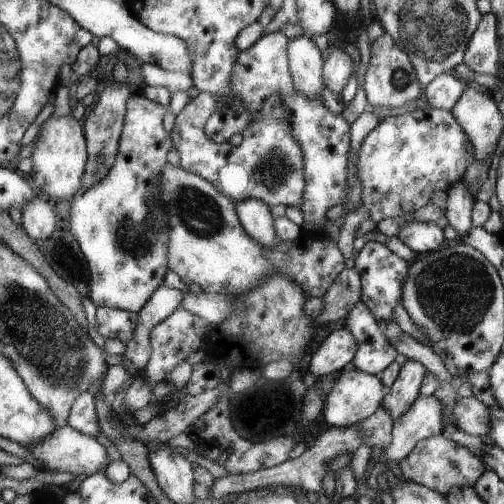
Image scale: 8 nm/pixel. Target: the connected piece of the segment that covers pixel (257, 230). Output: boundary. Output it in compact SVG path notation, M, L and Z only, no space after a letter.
M247 199L235 203L238 219L244 231L266 249L272 249L278 244L278 236L274 228L274 218L271 217L270 208L257 199Z

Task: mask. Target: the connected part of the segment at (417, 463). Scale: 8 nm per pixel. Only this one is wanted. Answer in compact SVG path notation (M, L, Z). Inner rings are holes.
M442 434L421 440L409 455L398 462L398 466L406 480L434 489L435 492L442 493L444 496L451 487L472 486L484 471L484 464L477 456L465 447L447 440Z

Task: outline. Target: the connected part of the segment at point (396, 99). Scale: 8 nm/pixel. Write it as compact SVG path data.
M383 33L370 43L370 59L364 74L363 88L366 102L381 109L399 109L413 103L421 94L419 80L406 52L395 44L395 41Z

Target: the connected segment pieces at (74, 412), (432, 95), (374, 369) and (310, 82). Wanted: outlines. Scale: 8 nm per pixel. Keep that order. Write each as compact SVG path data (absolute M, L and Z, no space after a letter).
M83 391L70 408L67 424L84 435L101 438L99 423L96 417L94 396L89 391Z
M452 72L438 74L425 86L423 94L427 104L433 109L443 109L450 112L457 102L458 96L467 88L467 81Z
M360 298L347 313L344 322L345 328L350 330L358 342L351 368L379 376L395 360L398 353L395 347L383 336L376 318Z
M308 37L290 39L287 47L288 69L294 90L308 97L320 97L325 86L319 49Z

